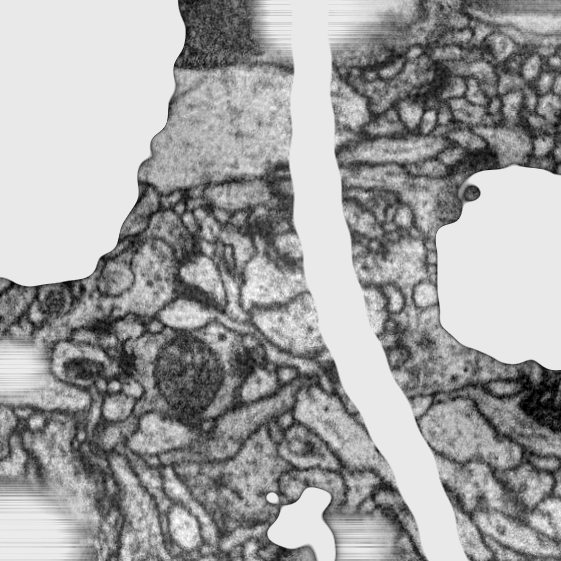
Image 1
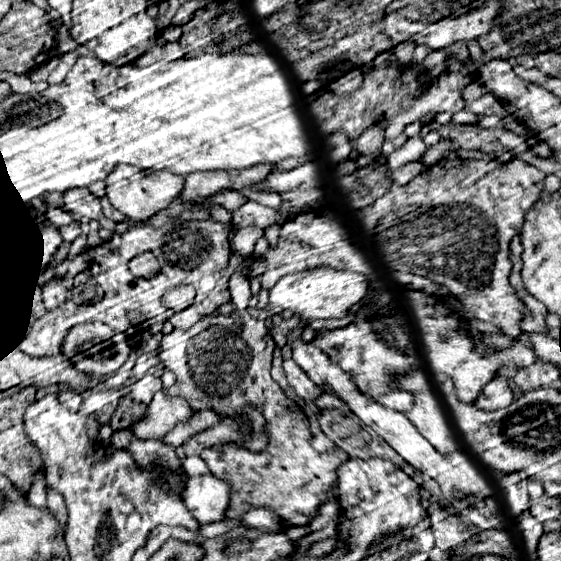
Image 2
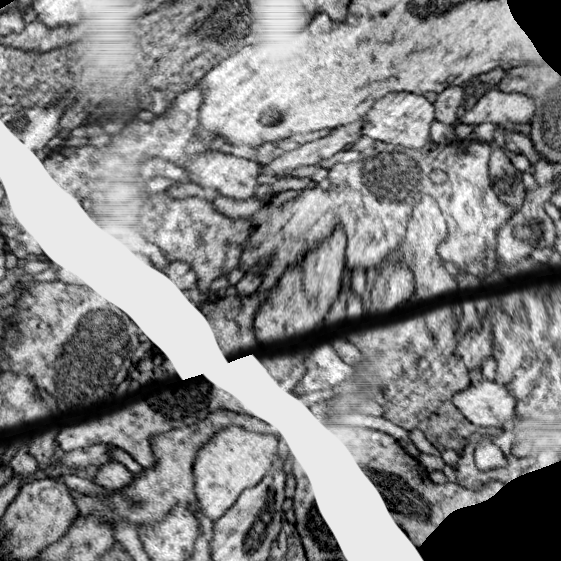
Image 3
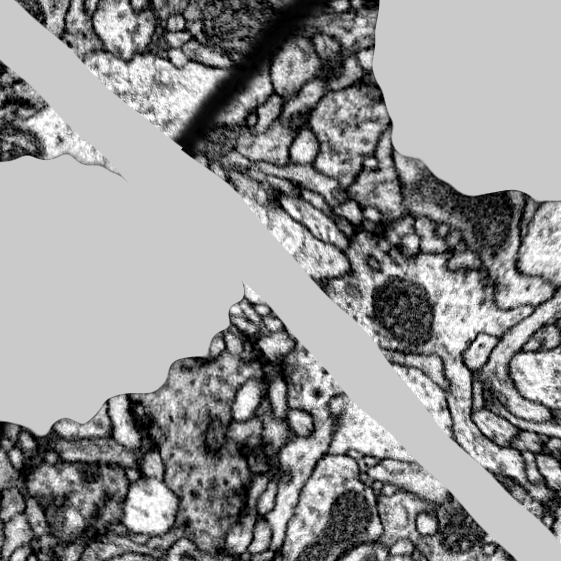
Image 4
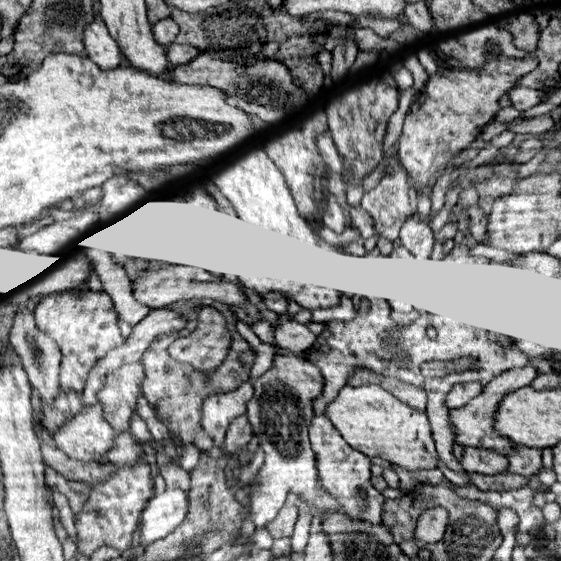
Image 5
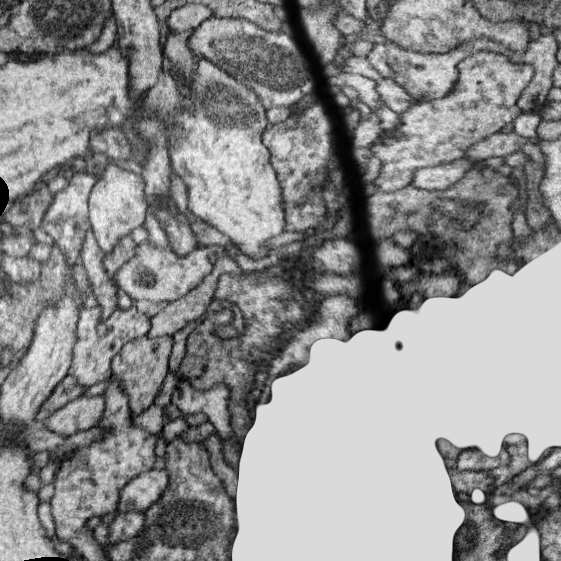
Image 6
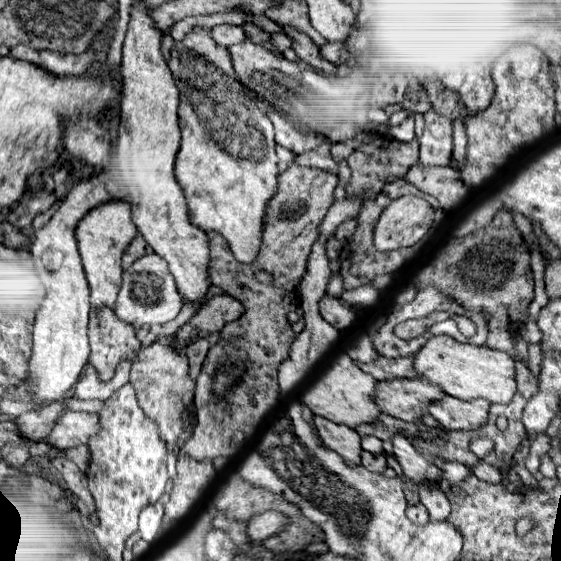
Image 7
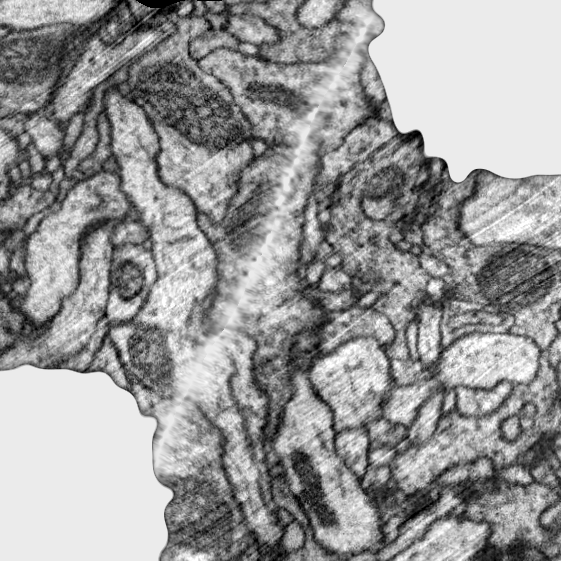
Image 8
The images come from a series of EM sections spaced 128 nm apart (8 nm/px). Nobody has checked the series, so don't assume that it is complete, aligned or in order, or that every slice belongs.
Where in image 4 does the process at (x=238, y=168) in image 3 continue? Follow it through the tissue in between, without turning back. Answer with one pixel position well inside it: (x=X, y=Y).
(x=298, y=64)

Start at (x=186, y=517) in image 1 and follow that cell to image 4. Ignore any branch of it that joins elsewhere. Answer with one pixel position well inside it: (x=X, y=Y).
(x=152, y=508)

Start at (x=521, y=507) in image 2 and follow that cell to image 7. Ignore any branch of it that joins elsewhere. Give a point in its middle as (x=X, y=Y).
(x=453, y=414)

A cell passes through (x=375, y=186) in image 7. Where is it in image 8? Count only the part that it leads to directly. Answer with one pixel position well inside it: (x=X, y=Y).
(x=290, y=104)

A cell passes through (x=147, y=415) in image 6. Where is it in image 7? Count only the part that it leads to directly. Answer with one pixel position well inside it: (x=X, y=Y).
(x=255, y=343)

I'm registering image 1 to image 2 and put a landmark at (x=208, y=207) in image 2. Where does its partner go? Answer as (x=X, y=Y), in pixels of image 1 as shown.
(x=164, y=217)

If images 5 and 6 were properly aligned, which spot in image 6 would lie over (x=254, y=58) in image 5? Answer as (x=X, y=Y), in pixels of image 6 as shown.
(x=241, y=28)

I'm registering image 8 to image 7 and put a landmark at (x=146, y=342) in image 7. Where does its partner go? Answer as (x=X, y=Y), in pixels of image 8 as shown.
(x=125, y=350)

